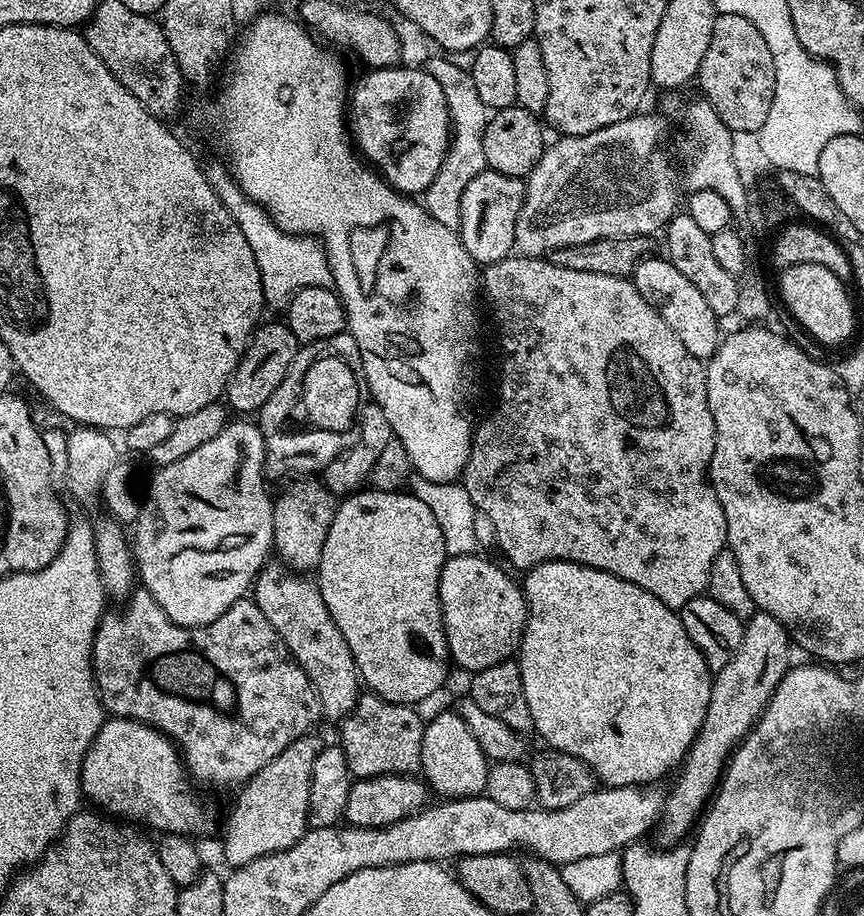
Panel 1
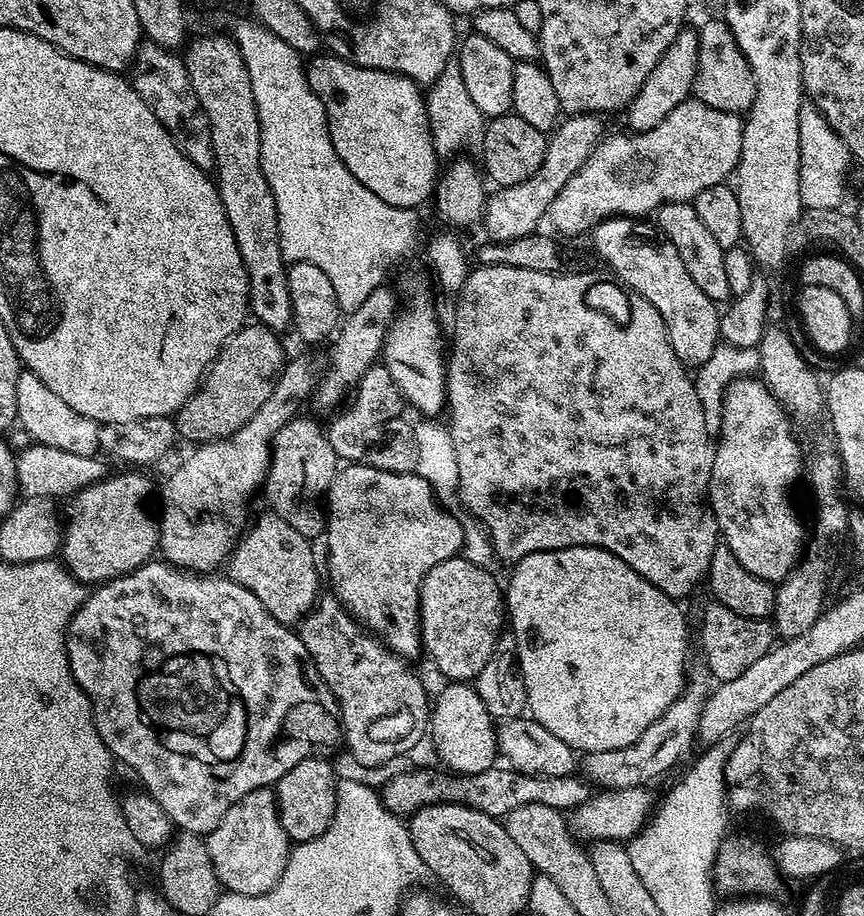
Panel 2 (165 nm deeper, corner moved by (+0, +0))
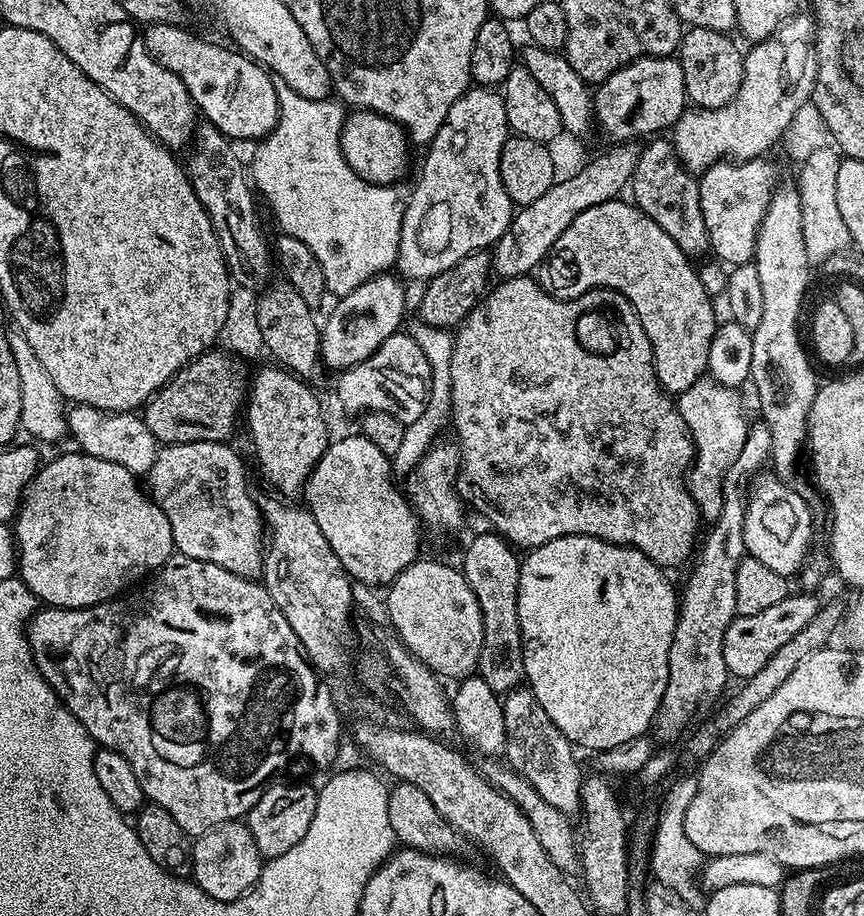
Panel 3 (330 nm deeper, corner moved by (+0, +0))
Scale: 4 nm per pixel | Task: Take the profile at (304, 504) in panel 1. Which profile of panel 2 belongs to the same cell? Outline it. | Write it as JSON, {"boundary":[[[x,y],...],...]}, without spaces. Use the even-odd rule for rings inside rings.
{"boundary":[[[300,419],[289,420],[272,439],[272,461],[262,488],[272,495],[271,511],[275,515],[290,522],[290,526],[294,526],[298,534],[316,538],[316,535],[319,532],[321,535],[326,528],[326,512],[322,501],[337,474],[338,461],[334,446],[330,446],[322,428],[312,420]]]}

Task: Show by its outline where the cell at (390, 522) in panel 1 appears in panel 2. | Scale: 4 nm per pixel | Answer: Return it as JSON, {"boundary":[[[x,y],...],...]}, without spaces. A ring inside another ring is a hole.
{"boundary":[[[367,462],[345,463],[337,471],[335,478],[332,479],[332,485],[328,487],[326,493],[326,537],[328,536],[328,572],[326,568],[326,576],[327,579],[328,576],[332,579],[331,591],[359,624],[363,624],[376,639],[382,641],[396,656],[402,656],[409,662],[415,661],[415,656],[421,655],[422,652],[420,638],[420,583],[423,582],[426,574],[430,574],[430,570],[434,570],[434,566],[452,559],[464,546],[464,525],[459,519],[456,521],[452,516],[455,515],[441,507],[432,492],[432,487],[420,476],[411,472],[394,474],[386,470],[378,470]]]}

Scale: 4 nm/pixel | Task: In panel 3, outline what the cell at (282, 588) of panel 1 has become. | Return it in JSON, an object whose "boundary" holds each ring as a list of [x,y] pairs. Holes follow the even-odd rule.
{"boundary":[[[203,440],[161,447],[154,466],[146,473],[147,487],[170,522],[172,542],[179,555],[214,562],[222,570],[256,580],[264,571],[266,525],[259,503],[248,493],[244,460],[230,445]]]}

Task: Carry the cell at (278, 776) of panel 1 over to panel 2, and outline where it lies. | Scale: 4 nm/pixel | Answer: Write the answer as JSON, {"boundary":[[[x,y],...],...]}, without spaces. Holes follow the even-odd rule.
{"boundary":[[[259,788],[234,802],[206,839],[210,862],[220,880],[221,889],[243,896],[261,896],[275,886],[278,878],[282,878],[290,841],[282,830],[276,809],[276,793],[272,788]]]}

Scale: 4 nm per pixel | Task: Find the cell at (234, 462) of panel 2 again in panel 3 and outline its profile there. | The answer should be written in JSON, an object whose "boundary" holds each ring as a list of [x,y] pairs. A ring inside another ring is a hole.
{"boundary":[[[384,271],[362,282],[358,290],[350,290],[350,294],[335,301],[328,321],[323,321],[320,330],[320,359],[325,369],[353,368],[358,362],[370,358],[386,338],[401,331],[406,308],[403,286],[403,281],[395,273]]]}

